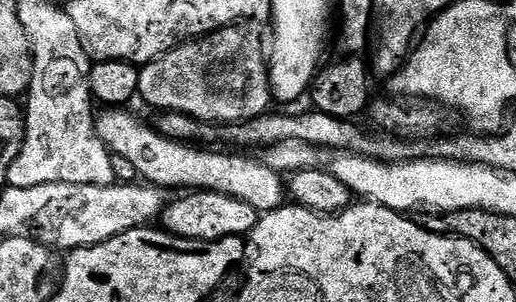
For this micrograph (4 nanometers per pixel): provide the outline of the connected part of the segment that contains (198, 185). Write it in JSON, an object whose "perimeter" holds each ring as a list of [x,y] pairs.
{"perimeter":[[[125,107],[102,108],[95,117],[97,138],[108,147],[110,153],[127,158],[142,182],[166,191],[219,191],[249,203],[261,215],[286,204],[287,185],[282,174],[267,167],[264,162],[231,157],[227,153],[207,153],[203,150],[206,148],[184,141],[172,141],[170,137],[163,136],[160,128],[153,126],[152,129],[147,122],[140,121],[129,111]]]}

